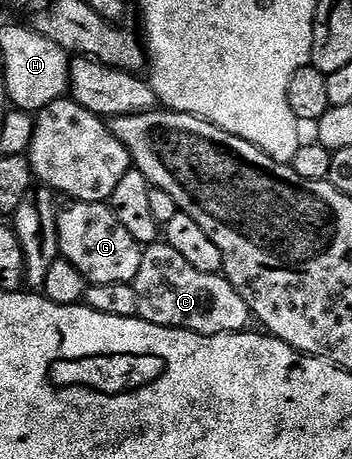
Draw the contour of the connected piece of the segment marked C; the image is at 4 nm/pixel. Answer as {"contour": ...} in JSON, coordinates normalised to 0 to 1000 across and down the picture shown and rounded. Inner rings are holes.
{"contour":[[[469,525],[423,532],[398,560],[398,595],[378,612],[398,656],[389,693],[432,708],[543,721],[560,730],[670,730],[702,719],[716,688],[693,647],[642,610],[639,597],[568,595],[534,577]]]}

